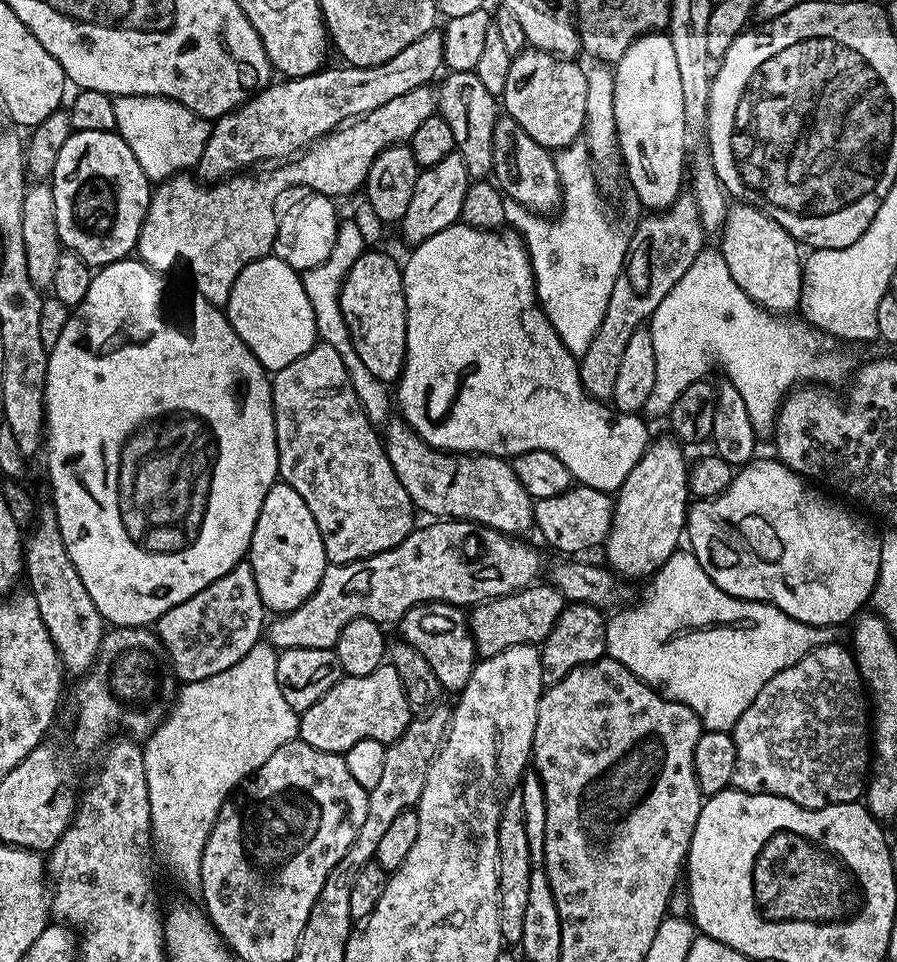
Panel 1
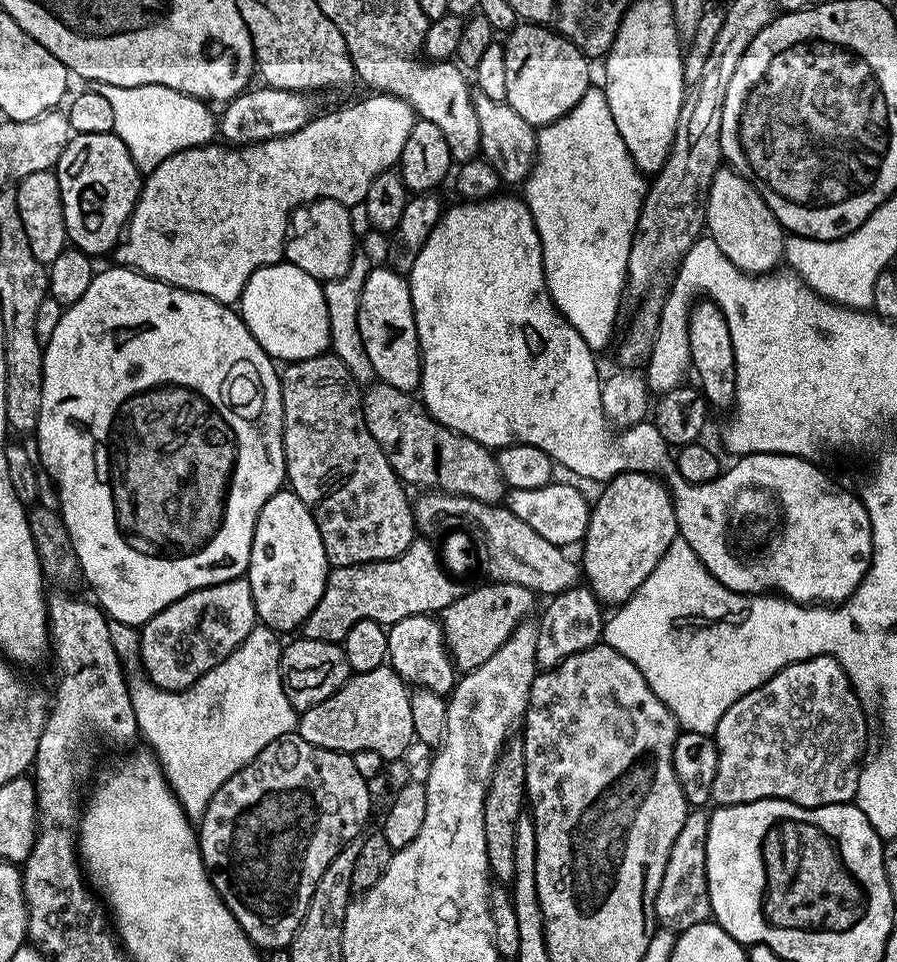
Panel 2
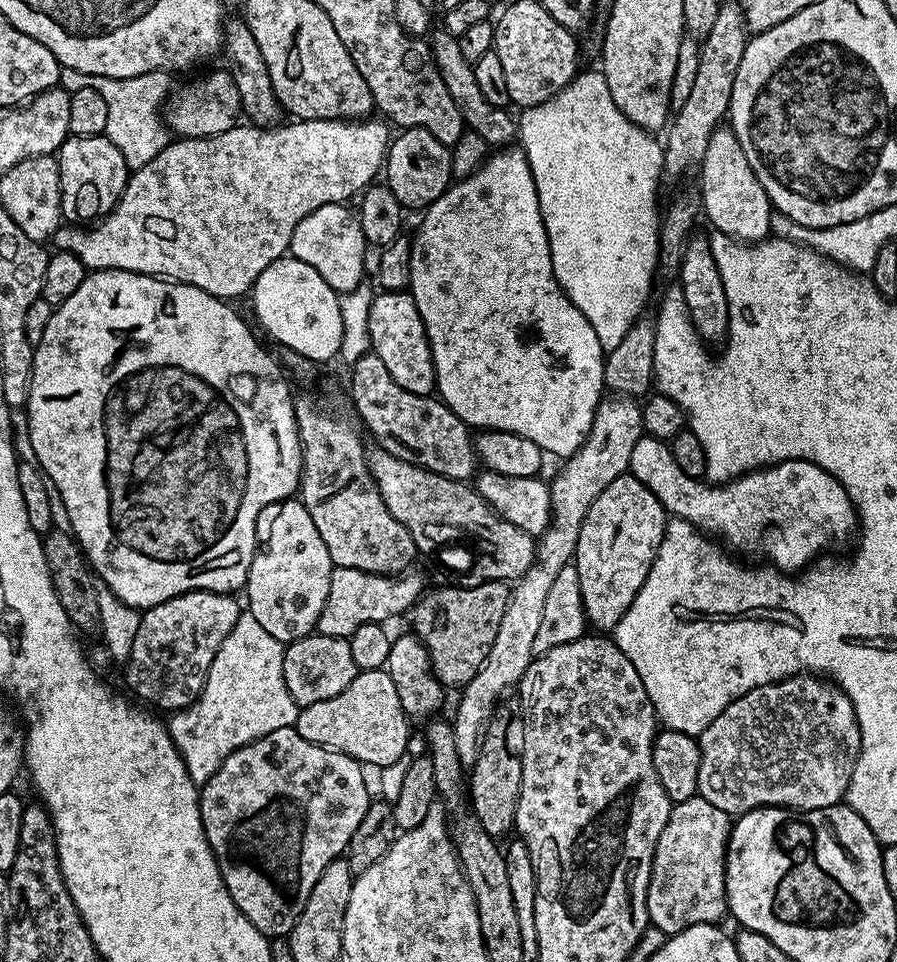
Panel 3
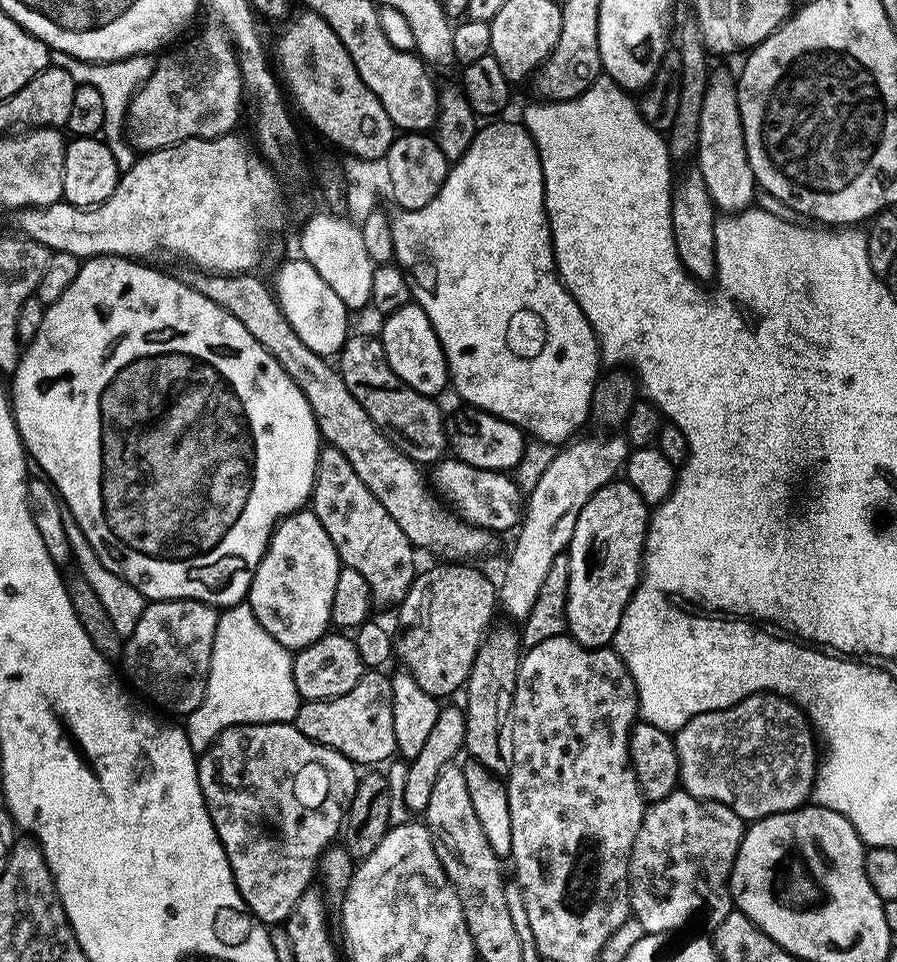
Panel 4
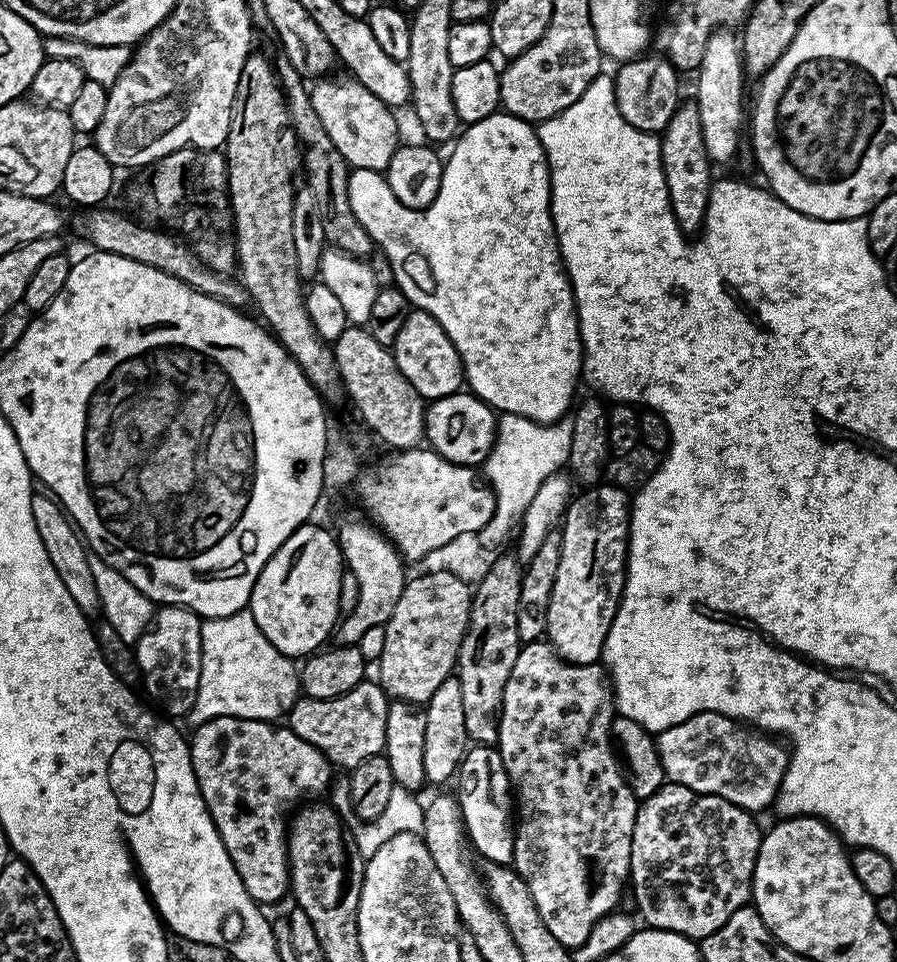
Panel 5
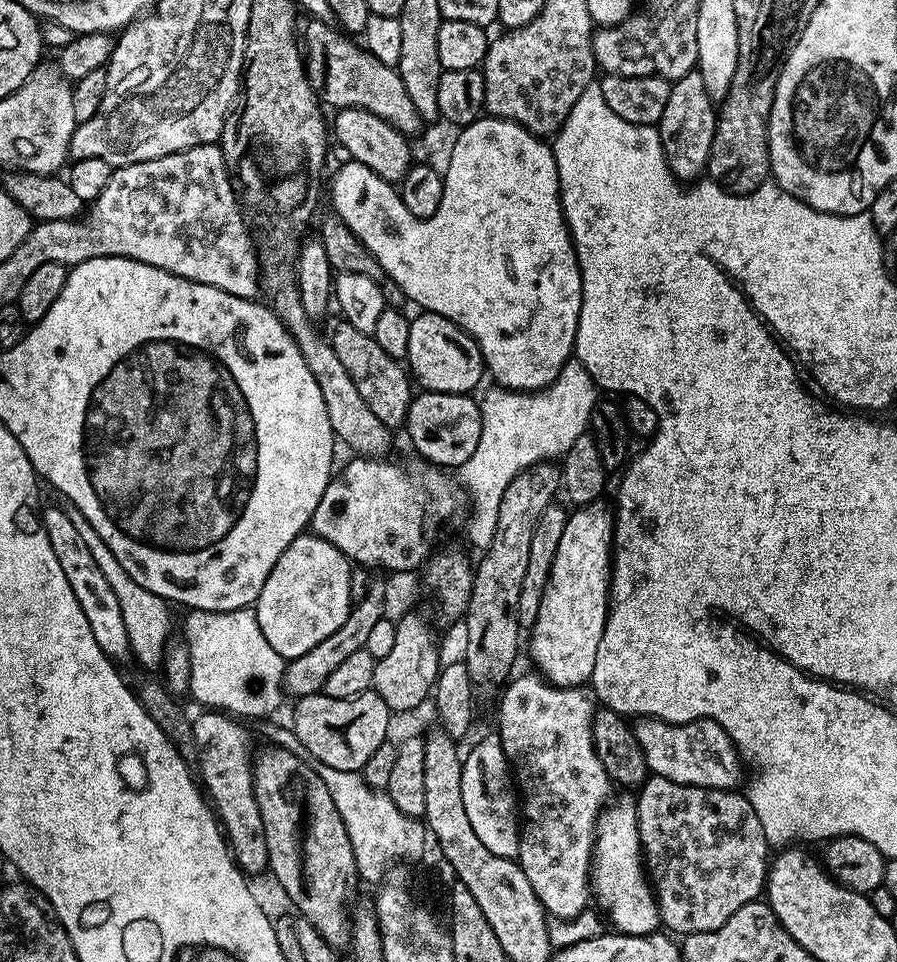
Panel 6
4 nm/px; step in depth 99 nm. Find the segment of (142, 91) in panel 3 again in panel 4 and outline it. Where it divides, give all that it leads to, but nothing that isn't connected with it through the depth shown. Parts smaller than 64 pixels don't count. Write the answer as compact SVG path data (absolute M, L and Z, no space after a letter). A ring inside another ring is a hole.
M61 52L55 53L54 64L57 68L65 68L78 84L89 84L102 94L102 102L106 106L106 118L104 119L103 139L108 148L114 154L114 162L121 170L134 166L138 153L131 143L122 135L122 125L126 120L128 103L132 101L143 81L150 78L150 74L156 69L156 60L151 55L131 56L125 60L111 60L109 64L94 64L91 60L79 60L73 56L67 56Z

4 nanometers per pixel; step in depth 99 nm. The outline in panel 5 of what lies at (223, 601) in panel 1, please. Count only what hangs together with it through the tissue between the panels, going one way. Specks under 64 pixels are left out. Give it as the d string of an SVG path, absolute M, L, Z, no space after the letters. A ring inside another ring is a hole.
M179 604L160 606L155 609L151 624L139 633L139 639L134 644L142 688L172 718L187 717L194 706L196 691L199 689L199 675L202 674L201 623L201 617L189 608L181 608Z

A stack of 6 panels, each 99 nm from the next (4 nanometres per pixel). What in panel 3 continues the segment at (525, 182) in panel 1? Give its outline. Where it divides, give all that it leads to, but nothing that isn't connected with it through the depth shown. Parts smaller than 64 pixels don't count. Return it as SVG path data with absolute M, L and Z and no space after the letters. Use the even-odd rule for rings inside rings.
M443 30L431 33L430 47L436 68L442 74L442 82L446 82L446 90L450 90L450 98L454 98L454 106L462 114L467 131L478 134L489 146L508 146L517 139L518 124L511 116L508 108L494 106L494 102L486 102L478 82L474 82L473 61L462 58L459 39Z

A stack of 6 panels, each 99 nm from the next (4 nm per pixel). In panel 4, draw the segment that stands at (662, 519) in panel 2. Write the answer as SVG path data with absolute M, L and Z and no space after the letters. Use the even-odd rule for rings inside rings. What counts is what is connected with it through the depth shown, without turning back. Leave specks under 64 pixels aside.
M620 483L602 486L582 506L566 549L570 566L566 632L584 648L607 648L615 641L618 622L622 622L622 614L640 582L650 508L631 483Z

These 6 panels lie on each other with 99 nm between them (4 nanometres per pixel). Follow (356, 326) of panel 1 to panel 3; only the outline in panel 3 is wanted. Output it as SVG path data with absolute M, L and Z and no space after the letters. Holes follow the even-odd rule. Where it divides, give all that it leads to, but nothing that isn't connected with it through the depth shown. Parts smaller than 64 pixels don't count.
M381 291L373 295L370 306L370 342L371 351L375 352L378 358L382 358L386 370L390 370L390 378L394 378L394 382L398 382L402 390L410 390L410 394L433 395L436 371L432 351L411 291Z

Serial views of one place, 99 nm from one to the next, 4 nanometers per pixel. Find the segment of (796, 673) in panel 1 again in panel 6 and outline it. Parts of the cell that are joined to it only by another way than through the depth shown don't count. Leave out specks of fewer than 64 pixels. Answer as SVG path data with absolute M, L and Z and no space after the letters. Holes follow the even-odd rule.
M640 718L634 724L638 746L642 746L642 754L646 758L649 773L662 778L670 778L670 782L689 784L695 788L723 788L732 790L740 780L742 761L730 734L718 722L713 720L691 720L685 724L671 724L665 720Z

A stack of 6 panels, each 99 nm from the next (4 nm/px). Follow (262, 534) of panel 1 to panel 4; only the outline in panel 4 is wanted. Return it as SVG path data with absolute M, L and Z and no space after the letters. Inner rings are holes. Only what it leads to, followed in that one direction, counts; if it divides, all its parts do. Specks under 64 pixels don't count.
M311 510L292 512L276 525L264 557L256 567L246 602L254 610L260 625L284 648L305 648L329 631L332 624L330 606L334 602L334 585L338 582L341 567L340 556L334 550L334 542L330 542L330 534L326 534L322 522L318 522L315 514Z

